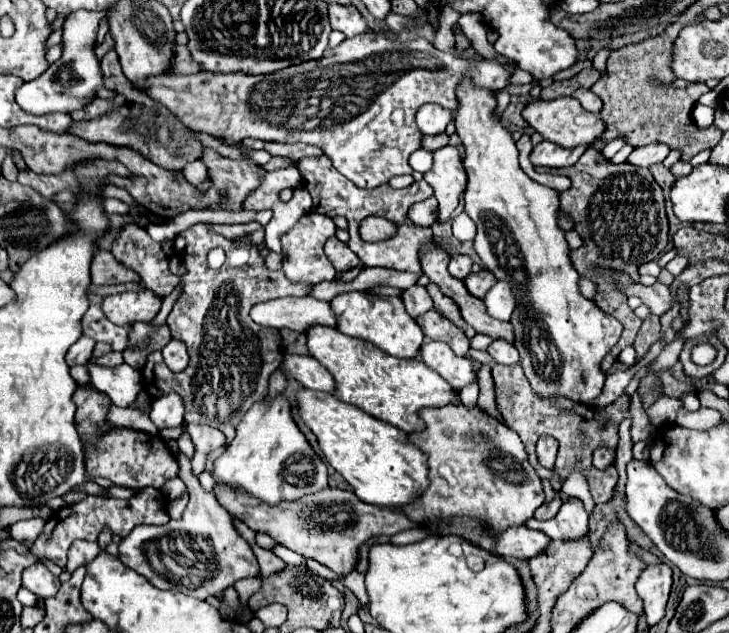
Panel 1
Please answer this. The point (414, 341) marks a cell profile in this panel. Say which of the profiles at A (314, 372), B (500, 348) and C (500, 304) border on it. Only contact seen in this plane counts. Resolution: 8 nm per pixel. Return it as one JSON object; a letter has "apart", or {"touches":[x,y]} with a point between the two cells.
{"A":"apart","B":"apart","C":"apart"}

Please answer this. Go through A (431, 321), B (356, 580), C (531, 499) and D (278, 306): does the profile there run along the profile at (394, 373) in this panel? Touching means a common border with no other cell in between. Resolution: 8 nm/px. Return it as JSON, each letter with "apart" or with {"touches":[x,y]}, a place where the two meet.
{"A":"apart","B":"apart","C":{"touches":[430,407]},"D":{"touches":[321,326]}}

